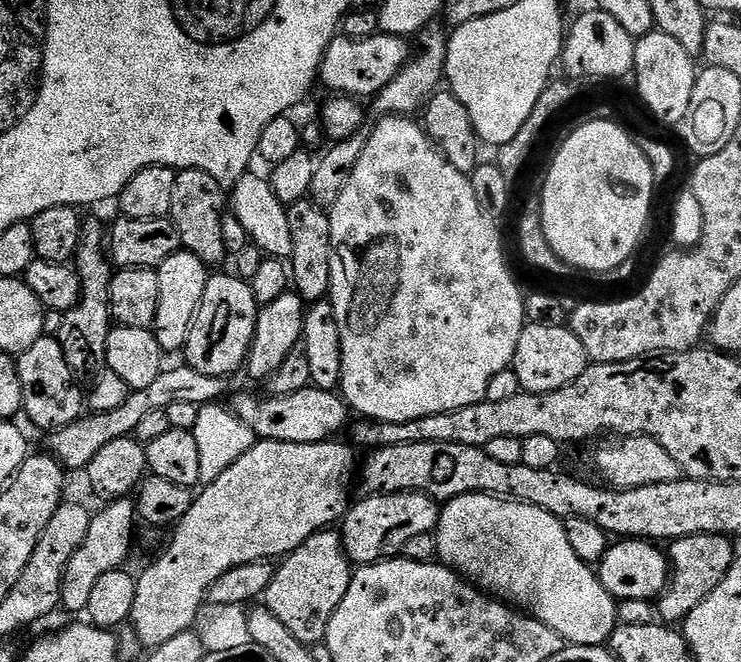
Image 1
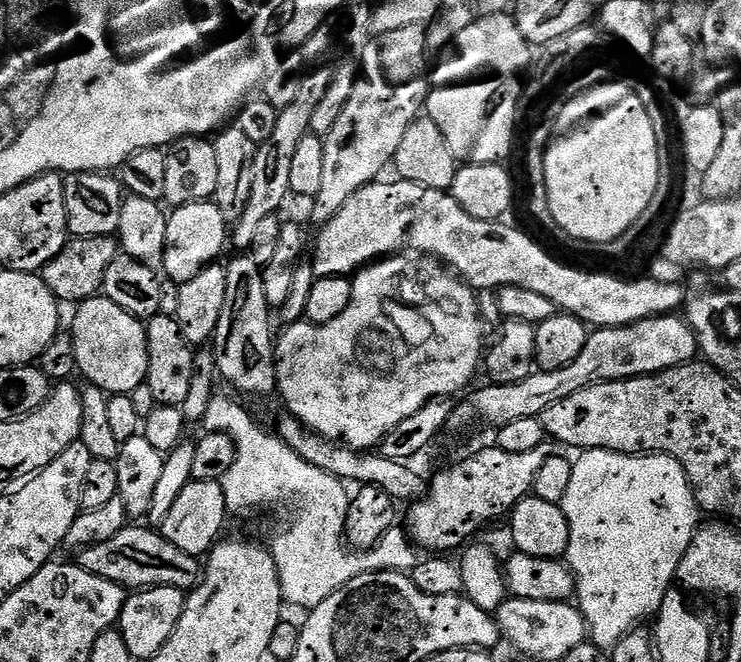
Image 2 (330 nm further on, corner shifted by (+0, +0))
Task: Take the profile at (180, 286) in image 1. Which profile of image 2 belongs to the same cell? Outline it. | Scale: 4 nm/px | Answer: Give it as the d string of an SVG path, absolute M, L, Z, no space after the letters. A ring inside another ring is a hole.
M214 202L207 204L191 204L181 208L173 208L167 213L164 233L166 234L166 250L162 272L169 276L176 286L190 282L207 264L217 263L224 252L224 244L230 240L230 221L222 218L222 210Z

